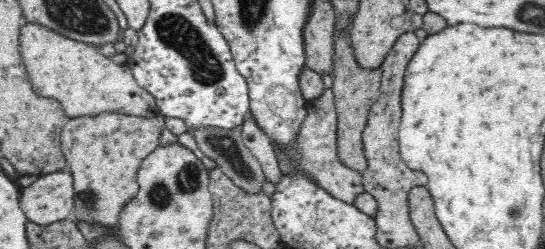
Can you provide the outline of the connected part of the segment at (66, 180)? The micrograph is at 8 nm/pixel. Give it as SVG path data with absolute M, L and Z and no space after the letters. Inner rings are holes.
M65 170L38 177L28 187L21 188L20 206L29 222L40 226L48 226L55 222L71 218L74 210L73 176Z

